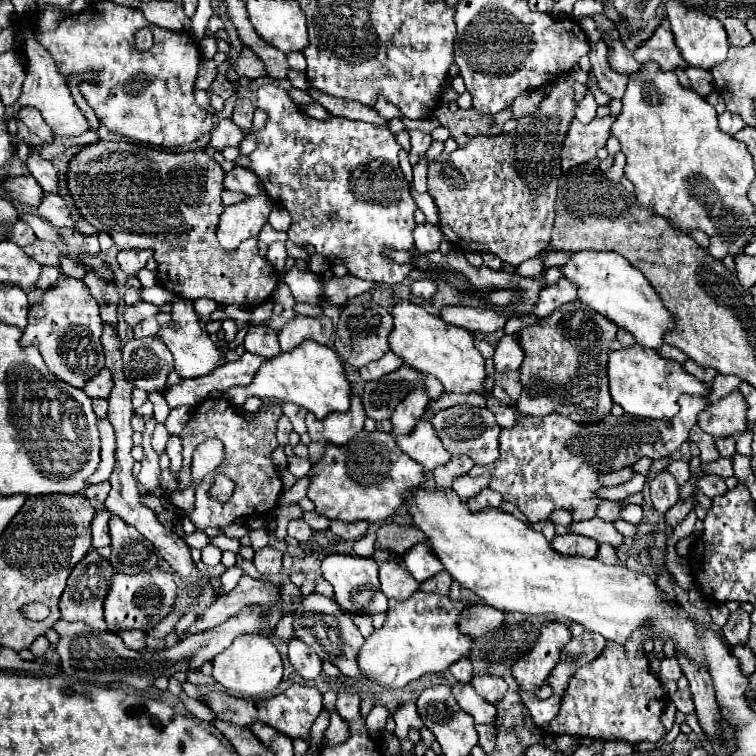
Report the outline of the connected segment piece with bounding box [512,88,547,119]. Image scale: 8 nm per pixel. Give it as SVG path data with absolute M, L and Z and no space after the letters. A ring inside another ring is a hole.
M544 88L531 90L516 98L512 105L513 118L519 119L524 114L533 114L538 109L538 104L546 96Z

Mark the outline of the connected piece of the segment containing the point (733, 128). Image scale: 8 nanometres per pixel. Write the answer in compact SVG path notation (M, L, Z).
M724 112L718 116L718 124L720 124L720 130L726 132L726 134L736 134L738 130L742 130L746 124L742 122L742 118L738 118L738 114L730 114L730 112Z

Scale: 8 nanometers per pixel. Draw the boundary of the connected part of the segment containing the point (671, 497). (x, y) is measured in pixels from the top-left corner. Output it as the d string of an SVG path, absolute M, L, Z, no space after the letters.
M662 470L660 474L656 474L654 480L650 482L650 498L652 498L654 508L662 514L678 502L680 498L678 484L676 484L676 478L668 470Z

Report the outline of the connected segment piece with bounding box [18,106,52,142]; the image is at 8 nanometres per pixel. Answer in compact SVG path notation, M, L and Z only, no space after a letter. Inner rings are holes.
M26 106L26 108L22 108L22 110L20 110L18 118L28 126L28 130L30 130L32 134L40 136L44 142L52 142L50 126L44 122L44 118L42 118L42 114L40 114L38 110L34 110L34 108Z

